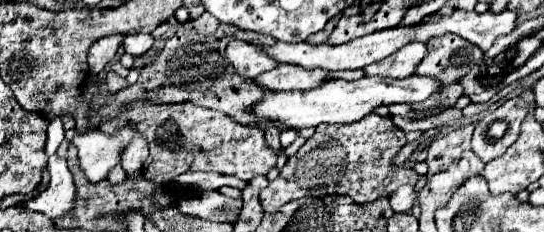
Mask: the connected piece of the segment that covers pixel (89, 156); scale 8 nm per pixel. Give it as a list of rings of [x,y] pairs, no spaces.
[[[123,127],[115,135],[107,135],[101,129],[89,129],[87,133],[75,133],[73,145],[77,147],[81,171],[89,183],[105,181],[109,171],[121,163],[121,155],[129,141],[133,141],[137,127]]]

